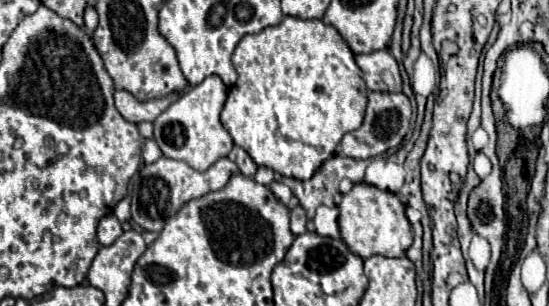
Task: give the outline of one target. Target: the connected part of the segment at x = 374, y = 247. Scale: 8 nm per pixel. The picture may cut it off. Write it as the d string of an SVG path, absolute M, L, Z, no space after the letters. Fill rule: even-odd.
M356 183L350 193L344 195L342 203L338 205L338 225L340 225L340 237L348 245L350 253L368 259L372 255L384 255L384 257L404 257L406 251L412 245L412 229L408 223L408 217L404 213L404 205L394 193L376 189L368 183Z

